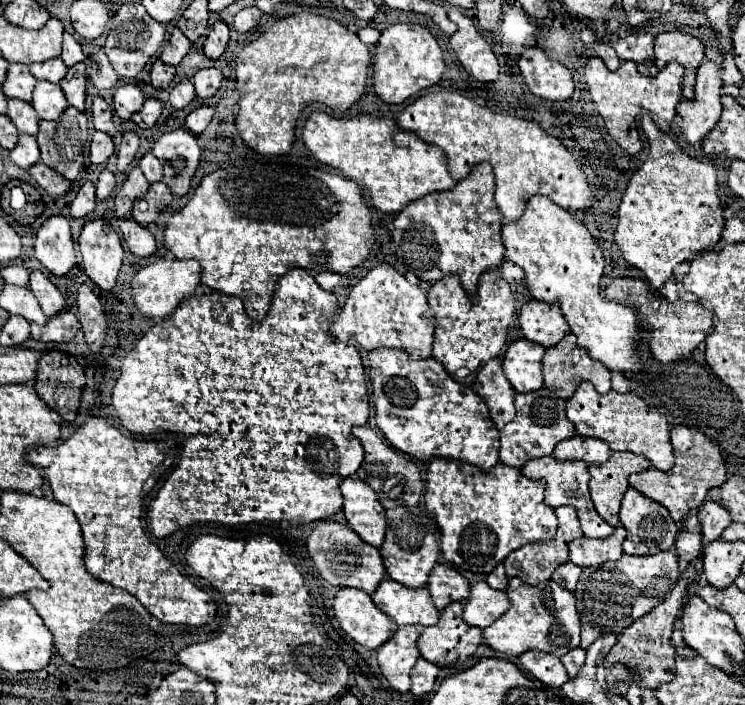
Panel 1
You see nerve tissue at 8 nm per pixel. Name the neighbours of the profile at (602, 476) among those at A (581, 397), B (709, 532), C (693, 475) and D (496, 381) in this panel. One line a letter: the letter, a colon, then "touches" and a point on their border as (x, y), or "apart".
A: touches (635, 453)
B: apart
C: touches (636, 472)
D: apart

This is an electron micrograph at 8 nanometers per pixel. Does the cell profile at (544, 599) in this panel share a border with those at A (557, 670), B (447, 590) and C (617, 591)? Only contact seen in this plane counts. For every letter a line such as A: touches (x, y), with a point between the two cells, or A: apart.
A: touches (540, 651)
B: apart
C: touches (579, 618)

